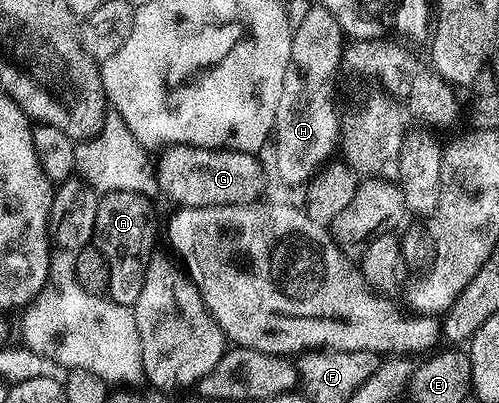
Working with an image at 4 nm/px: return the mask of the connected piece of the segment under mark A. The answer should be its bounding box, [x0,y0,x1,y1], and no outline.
[93,191,156,308]

